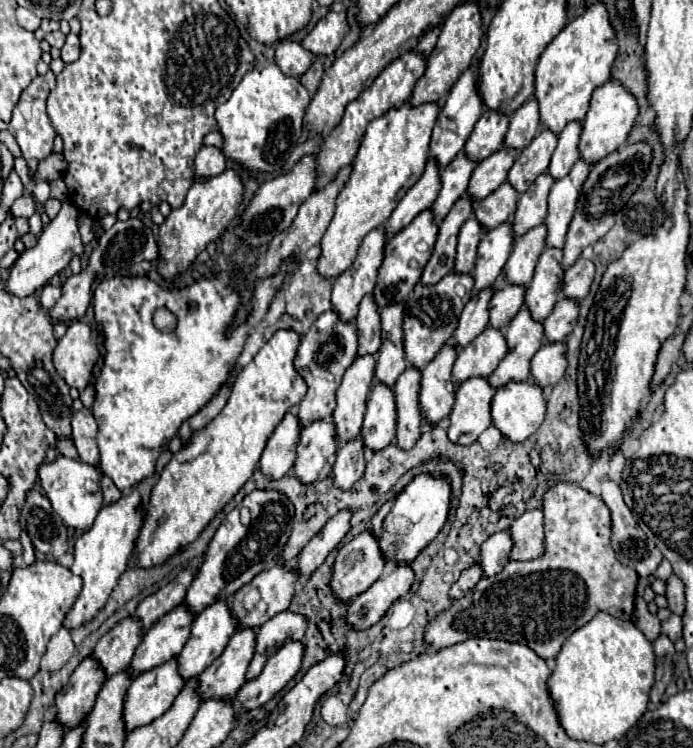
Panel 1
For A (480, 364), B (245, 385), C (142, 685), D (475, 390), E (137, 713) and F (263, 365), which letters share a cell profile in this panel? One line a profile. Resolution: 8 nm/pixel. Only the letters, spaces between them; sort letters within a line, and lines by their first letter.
A
B F
C E
D

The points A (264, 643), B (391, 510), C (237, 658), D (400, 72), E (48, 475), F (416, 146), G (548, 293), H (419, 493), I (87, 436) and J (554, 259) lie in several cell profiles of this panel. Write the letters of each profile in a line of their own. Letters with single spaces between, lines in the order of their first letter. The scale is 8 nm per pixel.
A
B H
C
D
E
F
G J
I

